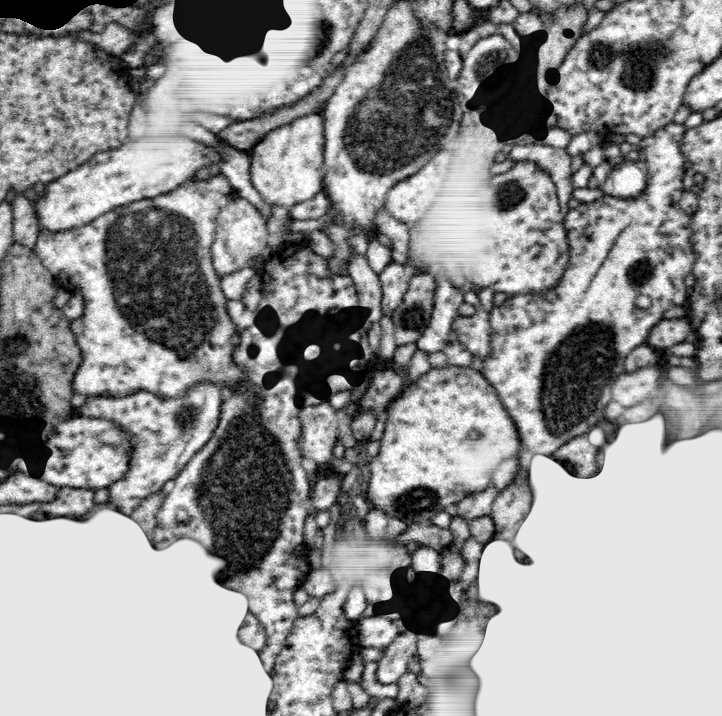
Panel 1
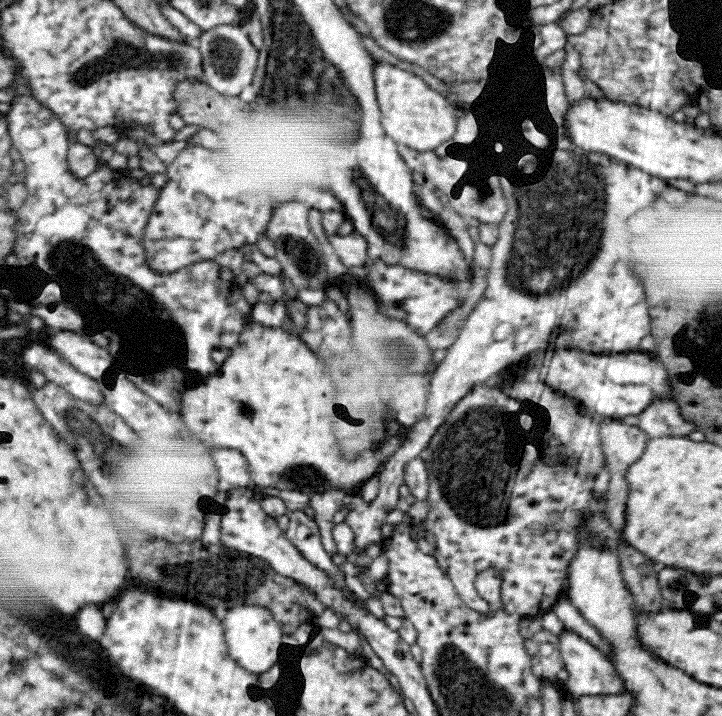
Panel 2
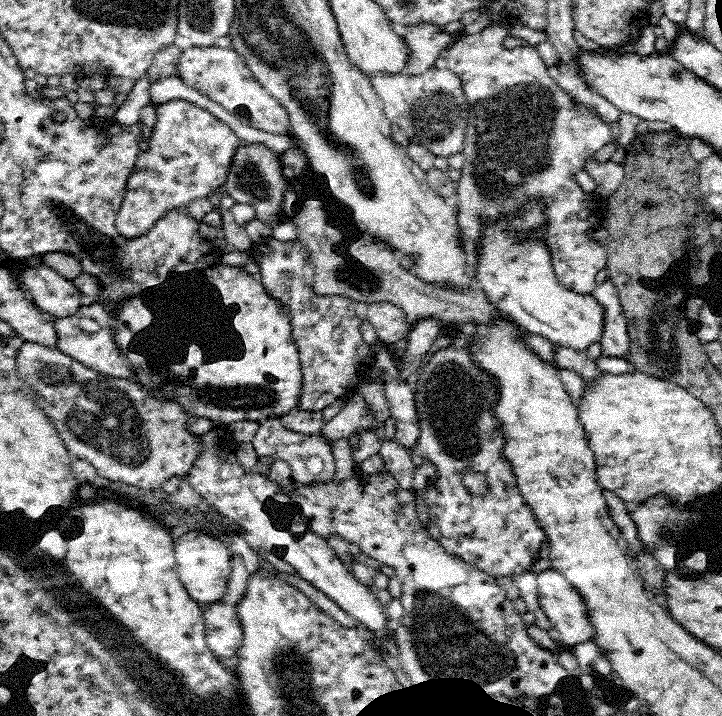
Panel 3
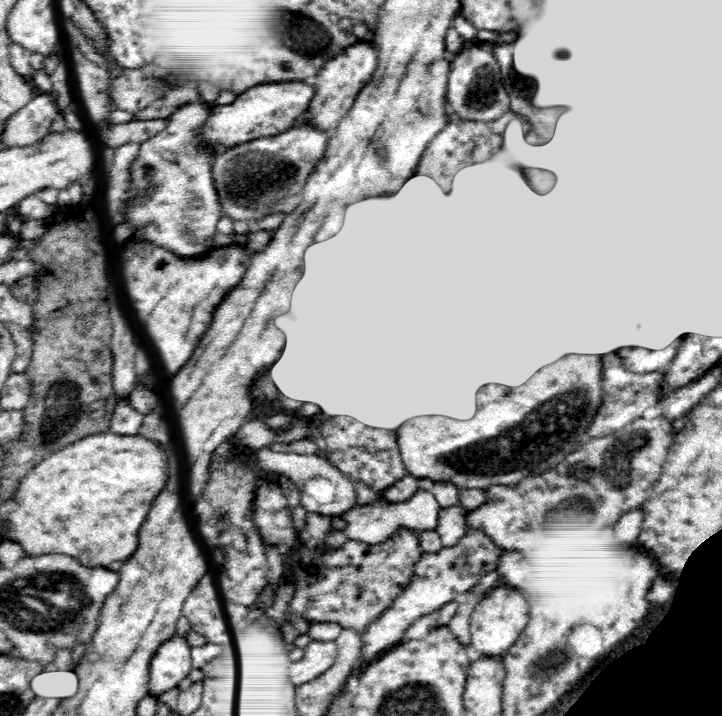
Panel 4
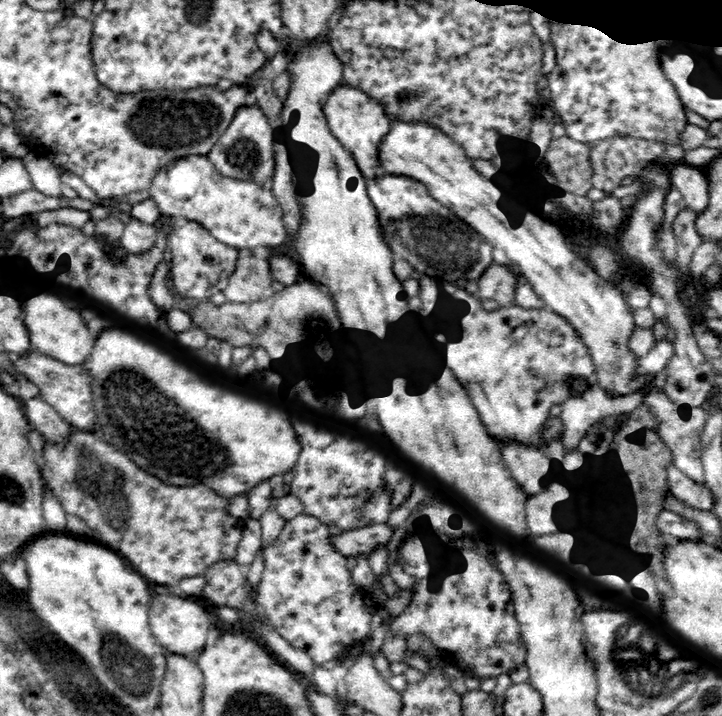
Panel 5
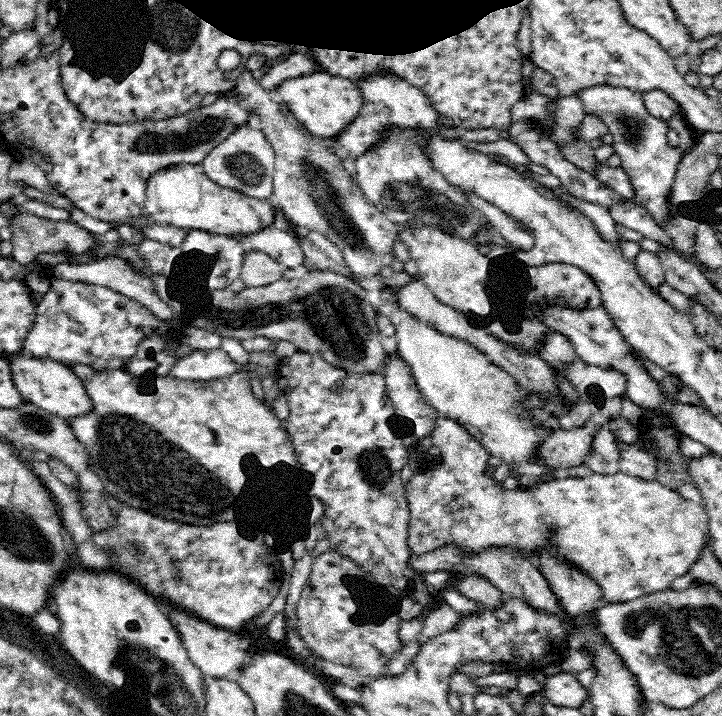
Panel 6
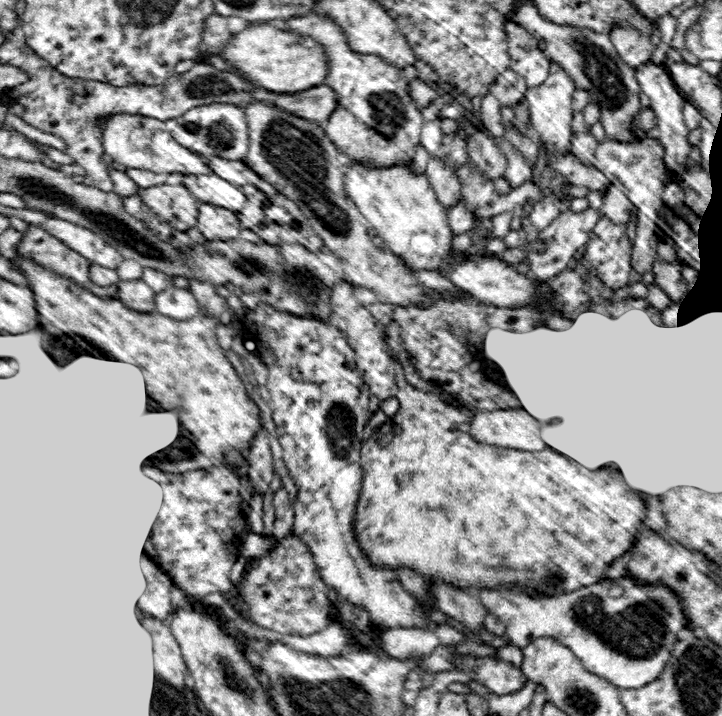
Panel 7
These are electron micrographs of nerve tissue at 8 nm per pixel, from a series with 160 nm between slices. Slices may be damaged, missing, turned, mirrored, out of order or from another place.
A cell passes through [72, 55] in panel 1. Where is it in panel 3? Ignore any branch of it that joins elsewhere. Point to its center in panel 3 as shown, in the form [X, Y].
[613, 1]

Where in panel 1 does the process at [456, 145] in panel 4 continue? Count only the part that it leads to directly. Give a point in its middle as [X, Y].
[410, 201]

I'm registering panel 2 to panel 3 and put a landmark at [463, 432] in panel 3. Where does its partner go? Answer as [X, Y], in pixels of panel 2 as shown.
[474, 499]

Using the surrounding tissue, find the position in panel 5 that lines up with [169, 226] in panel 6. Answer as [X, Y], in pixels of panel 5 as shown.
[160, 219]

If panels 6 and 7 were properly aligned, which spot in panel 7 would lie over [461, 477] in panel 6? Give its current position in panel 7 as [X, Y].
[422, 445]

